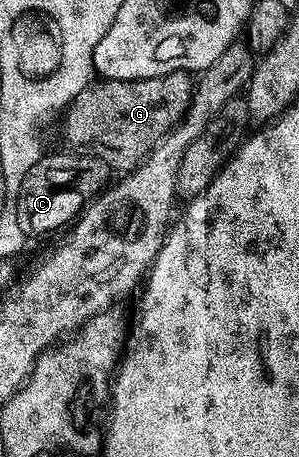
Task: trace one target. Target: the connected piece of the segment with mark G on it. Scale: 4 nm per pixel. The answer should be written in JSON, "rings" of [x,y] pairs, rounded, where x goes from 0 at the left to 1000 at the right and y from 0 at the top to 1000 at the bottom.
{"rings":[[[592,155],[468,177],[304,179],[264,208],[244,210],[234,232],[217,236],[207,287],[247,319],[237,324],[358,322],[401,354],[425,357],[425,368],[445,370],[609,267],[642,214],[635,173],[625,158]]]}

